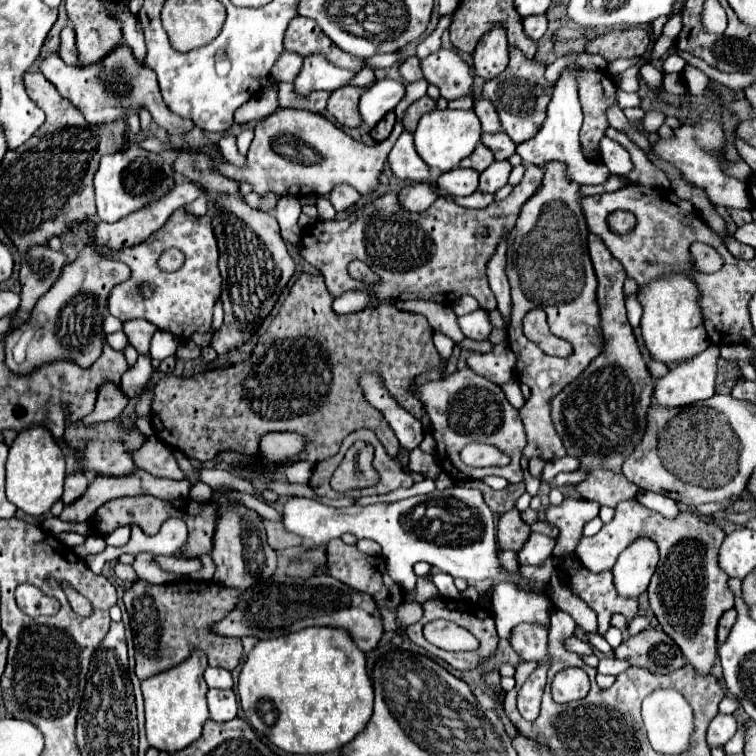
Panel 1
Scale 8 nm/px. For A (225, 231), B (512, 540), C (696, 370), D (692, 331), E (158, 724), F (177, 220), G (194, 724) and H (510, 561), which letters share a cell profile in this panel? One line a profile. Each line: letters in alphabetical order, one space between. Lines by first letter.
A
B
C
D
E G
F
H

